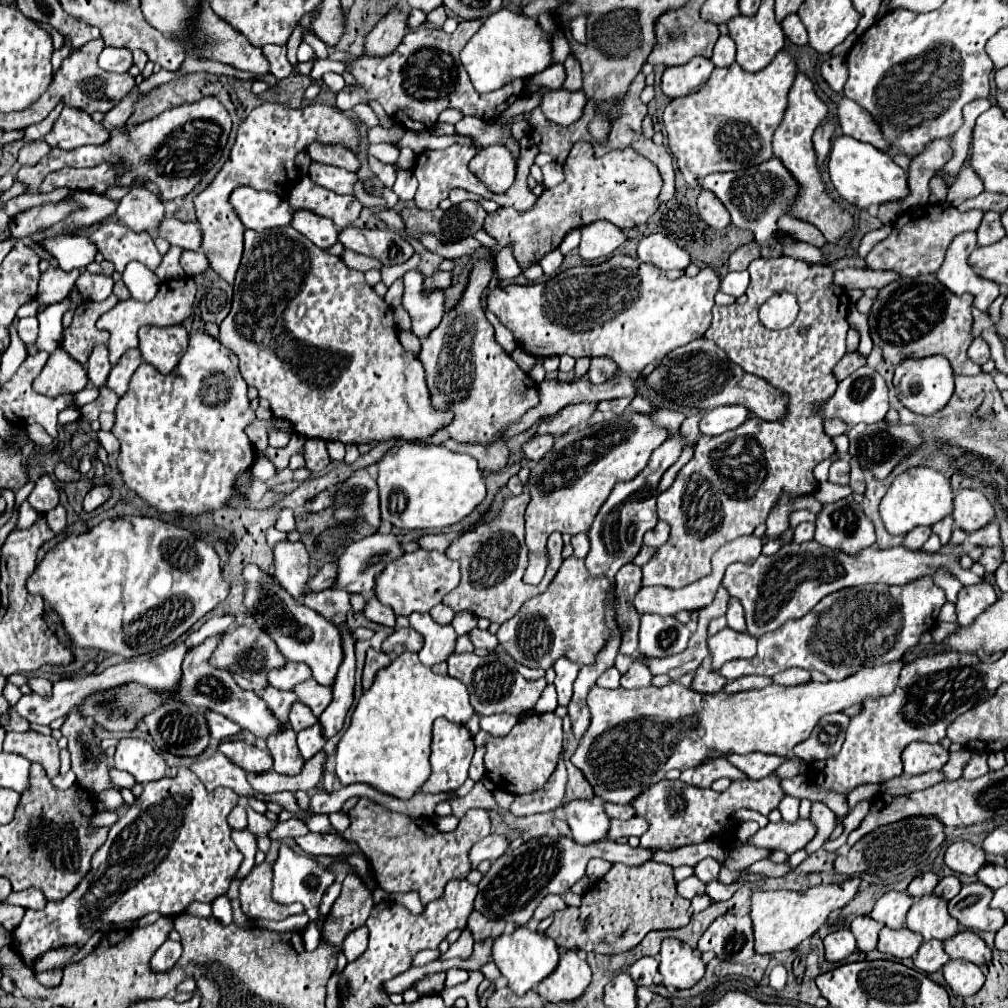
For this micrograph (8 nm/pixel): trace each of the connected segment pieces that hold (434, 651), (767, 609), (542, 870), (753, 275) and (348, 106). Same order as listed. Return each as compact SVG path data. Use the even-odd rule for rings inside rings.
M412 613L410 617L412 627L424 637L424 647L418 653L420 661L428 667L436 663L444 663L456 647L456 633L452 625L438 625L430 613Z
M816 541L806 543L788 543L776 555L766 557L760 555L754 563L732 563L726 569L722 585L728 589L732 597L736 597L746 611L748 633L752 637L760 637L764 633L776 631L790 619L800 619L814 609L814 605L826 595L854 587L864 583L886 583L886 585L902 585L914 579L922 579L934 575L938 567L944 567L954 575L962 585L982 583L984 577L974 575L970 569L960 567L960 559L956 555L940 555L940 553L922 553L906 547L894 549L872 549L868 547L858 557L850 557L842 551L832 551L828 547L818 545Z
M540 837L528 843L522 843L518 849L508 851L498 861L492 863L490 871L482 877L478 885L478 895L474 905L486 905L488 919L502 919L512 921L516 925L526 925L538 903L546 895L562 895L566 893L586 871L586 865L592 857L606 859L610 863L626 863L626 865L640 865L652 859L656 849L632 849L630 845L622 845L616 841L600 841L592 845L580 845L568 837Z
M784 255L780 259L756 259L750 263L750 285L746 289L746 297L748 299L744 305L716 305L712 309L712 325L704 333L704 337L712 339L720 349L724 349L726 355L746 373L754 373L766 379L776 389L788 393L788 417L782 423L770 423L758 417L750 417L738 429L726 431L724 435L716 437L704 435L698 441L694 459L680 469L672 487L658 495L658 519L670 525L670 539L664 547L656 549L654 559L650 559L650 563L642 565L642 587L662 585L670 589L680 589L710 575L710 557L726 541L732 541L740 535L752 535L752 531L766 521L780 493L814 493L818 481L814 479L812 469L820 461L830 459L836 453L834 443L824 433L822 419L816 413L816 407L826 403L826 399L830 399L830 395L834 395L836 391L838 383L834 381L832 369L838 363L838 359L842 359L842 355L846 353L846 333L850 329L846 321L848 295L844 289L840 291L840 287L834 285L834 269L826 265L808 265L806 261L798 261L794 257ZM776 291L790 291L798 297L800 303L796 321L782 331L770 331L758 319L758 307ZM804 327L808 329L808 335L800 335L800 329Z
M462 21L454 33L444 33L436 27L418 27L410 31L402 43L386 57L362 55L348 61L330 61L318 59L312 67L312 77L322 77L326 71L344 73L350 71L358 81L356 87L344 87L338 93L336 107L340 111L350 111L358 103L378 101L384 111L410 131L426 131L436 125L438 113L442 109L458 109L462 115L474 115L480 119L498 117L508 105L512 105L524 93L524 81L516 79L506 87L492 93L478 93L466 75L466 69L460 63L460 51L470 41L470 37L480 29L482 21Z

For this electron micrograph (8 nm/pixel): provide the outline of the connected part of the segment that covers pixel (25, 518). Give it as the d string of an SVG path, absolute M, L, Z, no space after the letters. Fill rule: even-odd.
M24 501L24 503L20 505L20 519L18 519L18 525L16 525L16 527L20 527L20 529L30 527L30 525L36 521L36 517L38 517L38 513L30 507L28 501Z

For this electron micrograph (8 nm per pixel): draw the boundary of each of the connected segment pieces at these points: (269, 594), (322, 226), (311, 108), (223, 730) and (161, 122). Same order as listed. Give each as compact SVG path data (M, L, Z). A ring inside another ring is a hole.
M248 565L244 569L246 579L246 599L244 605L248 611L254 613L256 621L262 625L262 629L276 641L282 655L286 655L288 661L306 663L312 669L312 677L320 685L332 685L334 675L338 673L338 667L342 665L342 635L340 629L326 621L322 615L312 611L306 605L300 605L294 597L290 597L274 577L262 573L256 565Z
M294 211L292 227L300 231L304 237L308 237L314 245L320 249L330 249L332 245L338 243L338 229L330 219L324 219L320 215L314 215L310 211Z
M278 101L276 103L262 103L260 107L252 109L250 115L240 123L238 137L236 137L236 143L234 143L234 147L230 151L230 157L222 165L222 169L218 171L218 175L214 177L214 181L204 191L200 191L194 197L196 219L198 219L200 229L204 233L202 251L210 259L212 271L218 273L222 279L226 279L228 283L234 283L234 277L236 277L236 271L238 271L238 265L240 265L240 259L242 259L244 231L246 231L246 227L242 227L242 221L238 219L234 207L230 205L230 191L234 191L240 185L246 185L246 187L252 187L252 189L258 189L258 191L272 191L272 193L278 193L278 195L286 195L286 189L290 193L290 189L294 187L294 183L298 179L298 177L290 175L290 171L298 171L298 167L294 163L296 155L302 153L302 151L306 151L306 147L310 143L314 143L314 141L322 143L322 145L342 145L348 151L358 153L358 145L360 145L358 119L348 117L348 115L340 113L338 109L322 105L322 103L310 103L306 107L296 107L296 109L288 107L286 103L278 103Z
M206 711L206 719L212 729L212 739L216 739L216 741L224 741L226 737L236 737L238 733L242 733L242 727L238 727L238 723L232 723L230 719L226 719L220 713Z
M204 97L196 103L180 105L170 111L164 111L158 117L136 125L136 129L130 133L116 133L106 145L100 145L100 147L86 145L72 151L64 151L56 147L52 151L62 151L60 155L54 153L50 157L44 157L36 165L22 165L18 171L18 181L28 185L28 193L38 193L38 187L44 181L44 177L52 171L62 169L64 165L94 167L102 161L112 161L112 163L124 163L132 167L118 177L120 187L130 185L138 177L146 177L160 187L162 199L170 201L170 199L188 195L200 183L200 179L212 169L212 165L222 155L230 129L232 129L232 119L226 107L220 103L220 99Z

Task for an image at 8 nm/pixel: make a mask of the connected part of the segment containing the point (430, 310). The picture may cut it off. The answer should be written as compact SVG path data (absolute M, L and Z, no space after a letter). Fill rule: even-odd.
M408 271L404 275L404 299L402 305L410 313L412 319L412 333L424 339L434 327L438 327L444 315L444 293L430 291L424 293L422 289L422 273Z

